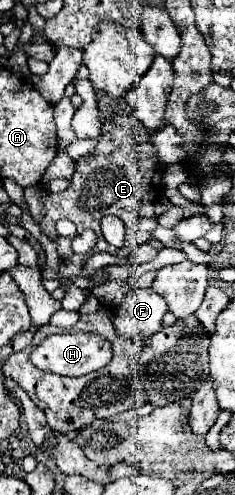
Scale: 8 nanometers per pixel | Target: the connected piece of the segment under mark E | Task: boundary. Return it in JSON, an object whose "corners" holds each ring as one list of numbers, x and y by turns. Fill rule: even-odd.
{"corners":[[115,114,115,118,109,118,107,122,103,122,99,144,97,144,95,152,91,156,85,156,85,158,75,162,75,174,71,178,71,186,65,192,49,192,43,198,45,216,39,222,41,232,57,244,57,254,63,260,69,258,73,264,83,266,95,252,109,252,109,254,115,254,115,256,125,254,125,250,109,246,105,242,105,238,101,234,101,228,99,228,99,222,107,214,113,214,113,216,121,218,125,222,125,230,127,230,125,240,131,242,131,238,135,236,133,218,137,216,137,208,145,200,145,192,147,192,147,186,149,186,149,178,145,178,145,174,157,174,157,166,159,164,155,162,155,156,151,154,151,148,147,146,145,126,131,114],[135,134,143,136,143,150,139,150,139,146,135,146,135,142,131,142,131,138,135,138],[59,218,67,218,67,220,75,222,77,234,81,234,87,228,95,230,97,244,85,254,75,254,71,250,71,238,55,236,55,222]]}

